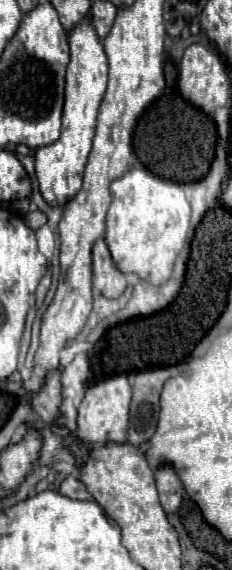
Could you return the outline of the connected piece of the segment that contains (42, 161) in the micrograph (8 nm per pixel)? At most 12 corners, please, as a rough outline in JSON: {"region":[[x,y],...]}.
{"region":[[89,19],[69,35],[61,137],[35,153],[47,203],[81,189],[107,87]]}

